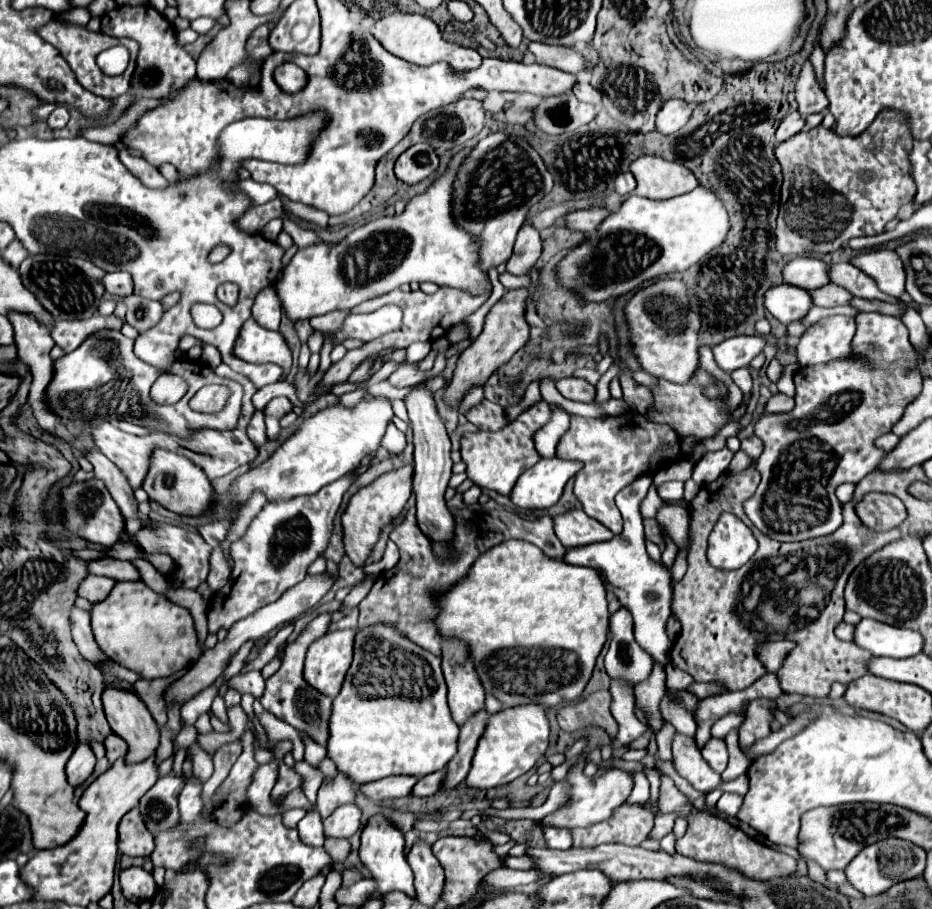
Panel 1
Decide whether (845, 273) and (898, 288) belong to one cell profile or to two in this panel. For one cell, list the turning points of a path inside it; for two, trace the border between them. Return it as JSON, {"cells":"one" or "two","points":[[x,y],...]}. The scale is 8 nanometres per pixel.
{"cells":"two","points":[[850,261],[853,265],[860,268],[862,272],[868,273],[868,276],[871,276],[876,281],[878,288],[884,292],[887,298]]}

